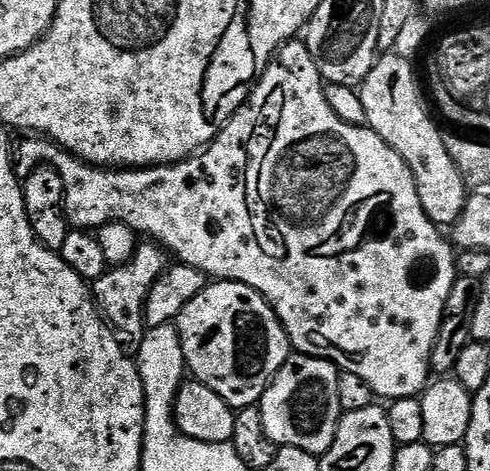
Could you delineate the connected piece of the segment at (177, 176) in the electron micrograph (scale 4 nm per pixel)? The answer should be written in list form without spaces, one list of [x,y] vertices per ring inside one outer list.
[[[291,41],[285,43],[283,47],[278,49],[273,59],[266,64],[264,70],[259,74],[256,82],[253,84],[250,98],[242,104],[242,108],[236,112],[231,119],[223,125],[222,132],[212,140],[209,147],[193,154],[189,159],[183,159],[181,163],[164,163],[161,167],[140,167],[137,169],[111,169],[108,167],[95,167],[93,163],[85,163],[82,159],[77,159],[75,155],[68,151],[63,151],[57,143],[51,143],[45,137],[30,137],[27,143],[22,143],[18,147],[18,155],[16,151],[16,170],[19,176],[25,177],[33,173],[38,167],[51,167],[56,169],[56,173],[60,173],[60,181],[64,181],[64,209],[66,210],[66,219],[70,222],[71,228],[74,229],[97,229],[108,225],[109,223],[123,223],[128,225],[140,237],[153,241],[162,248],[163,251],[169,253],[177,262],[187,263],[192,269],[200,269],[211,280],[229,281],[231,283],[243,283],[252,289],[256,289],[256,293],[260,293],[268,301],[268,305],[272,305],[272,309],[276,313],[276,317],[280,317],[280,321],[284,325],[284,329],[290,338],[290,346],[297,354],[311,355],[317,359],[327,359],[329,363],[338,366],[339,371],[347,371],[348,373],[358,374],[362,380],[368,384],[368,389],[372,389],[375,396],[382,401],[393,401],[396,399],[413,399],[421,396],[426,390],[432,379],[430,369],[430,358],[432,357],[432,349],[438,340],[440,333],[440,325],[444,317],[444,305],[448,301],[448,293],[452,293],[452,285],[456,278],[456,251],[453,246],[441,235],[439,224],[433,223],[428,217],[428,213],[424,213],[424,205],[420,205],[420,193],[416,193],[416,181],[412,177],[412,173],[408,169],[408,165],[389,145],[383,141],[373,131],[370,126],[363,125],[357,127],[348,121],[340,121],[340,117],[336,117],[336,113],[332,113],[332,105],[328,105],[326,100],[326,88],[322,74],[316,69],[316,61],[312,61],[312,57],[308,53],[305,42]]]

